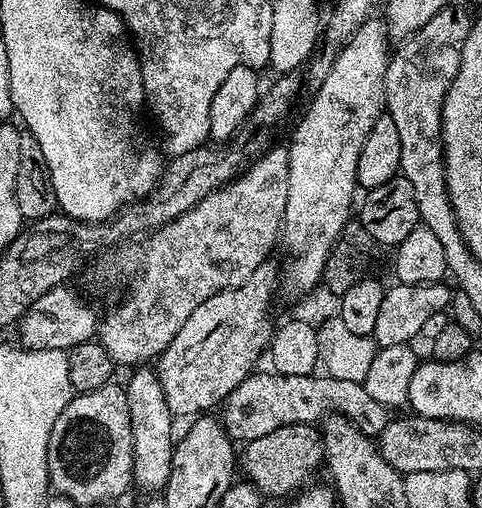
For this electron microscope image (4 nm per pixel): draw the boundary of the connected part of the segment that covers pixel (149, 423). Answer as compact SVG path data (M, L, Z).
M135 368L130 371L131 379L125 382L127 399L129 400L129 424L133 428L133 468L131 480L136 487L147 490L143 492L159 492L167 485L169 468L171 467L171 454L175 450L176 439L171 438L171 421L173 415L169 404L165 404L165 392L161 388L158 373L151 368Z

